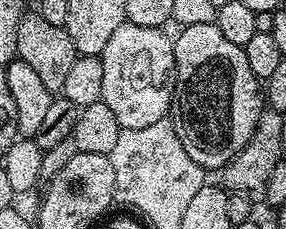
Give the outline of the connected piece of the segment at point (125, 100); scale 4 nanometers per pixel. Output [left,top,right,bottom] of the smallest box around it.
[101,23,174,129]

